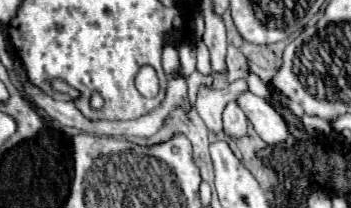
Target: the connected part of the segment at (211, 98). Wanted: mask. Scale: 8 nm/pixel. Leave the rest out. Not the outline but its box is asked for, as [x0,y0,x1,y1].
[195,78,247,134]

